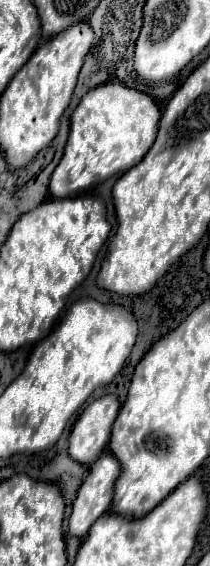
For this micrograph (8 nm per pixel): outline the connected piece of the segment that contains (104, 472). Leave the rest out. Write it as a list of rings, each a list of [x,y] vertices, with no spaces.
[[[102,453],[88,469],[88,477],[78,489],[68,519],[68,529],[74,537],[82,539],[92,523],[110,509],[114,495],[114,481],[120,475],[120,463],[112,453]]]

